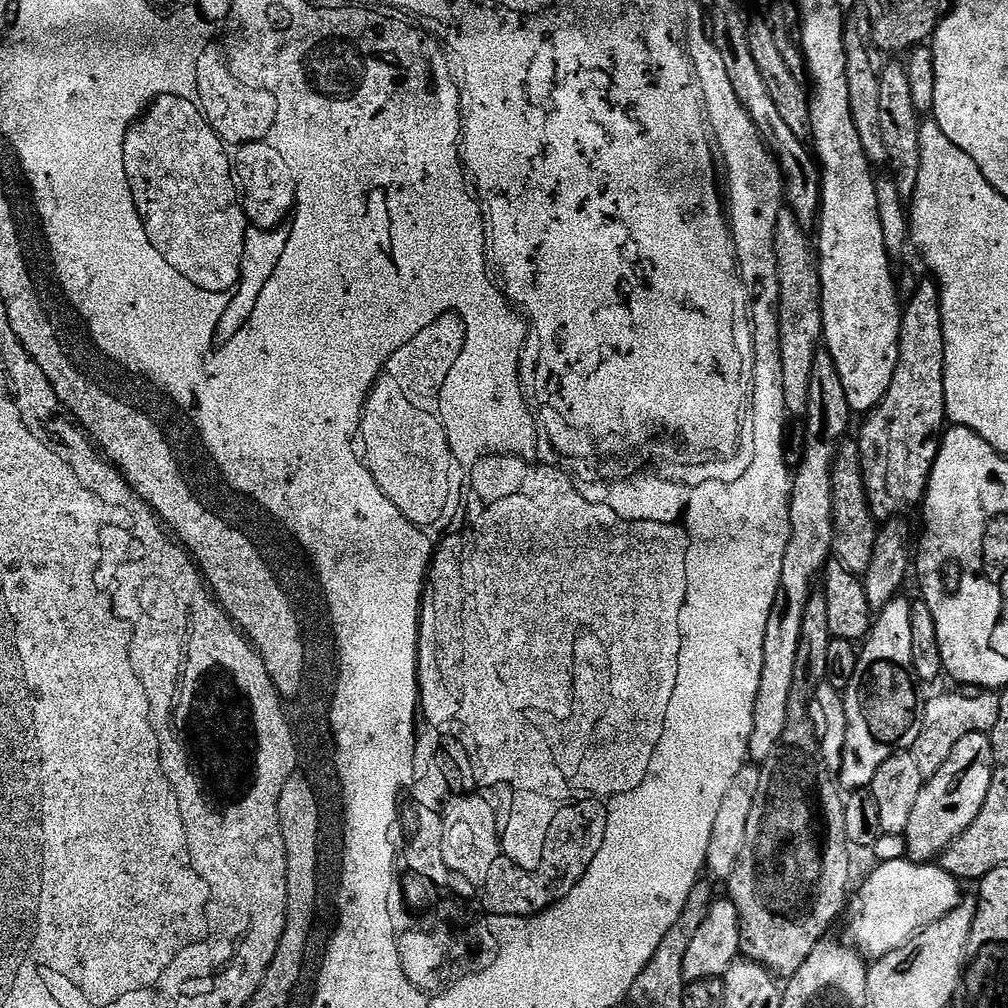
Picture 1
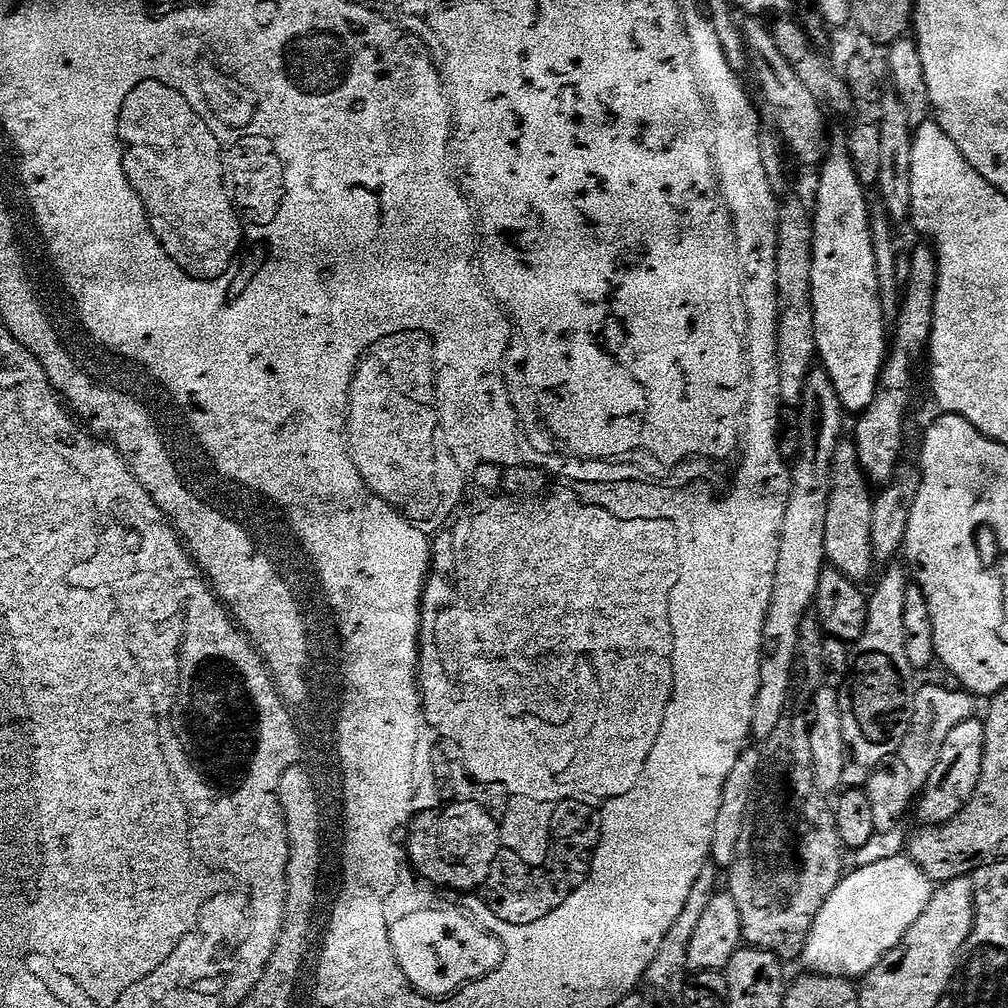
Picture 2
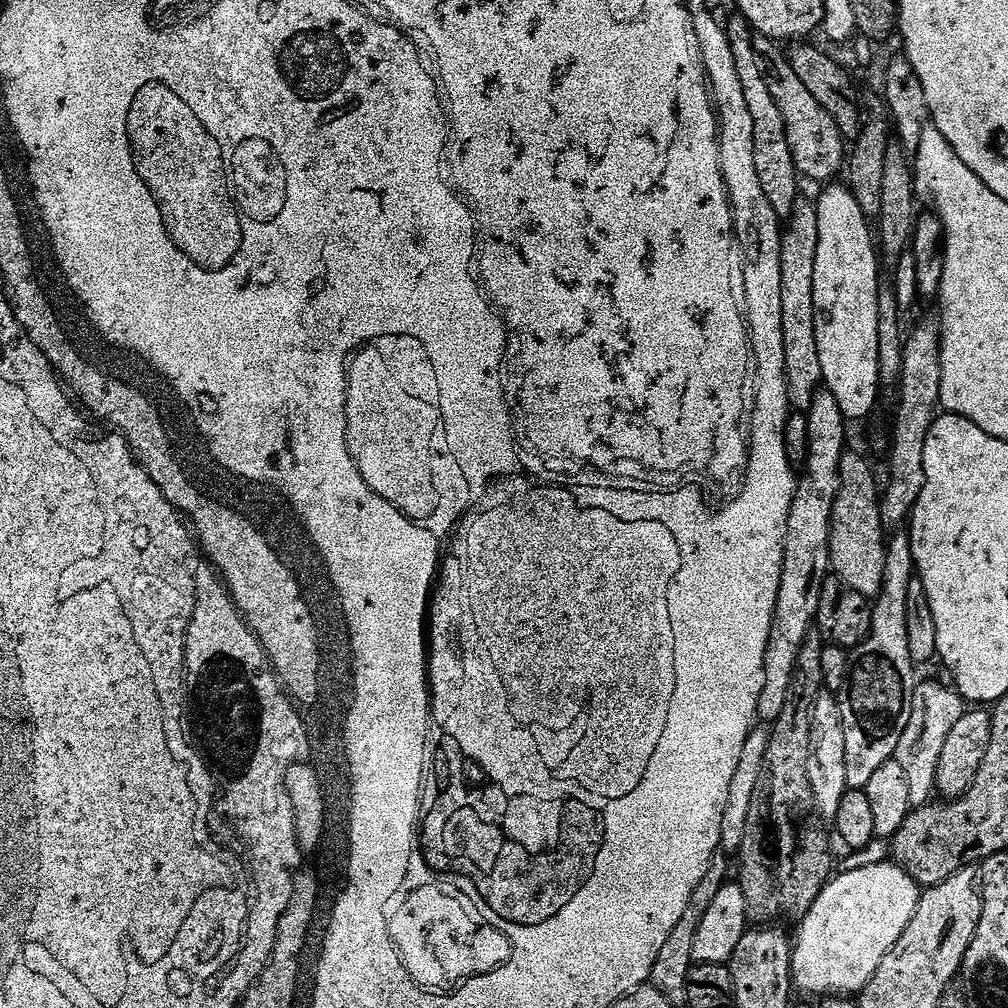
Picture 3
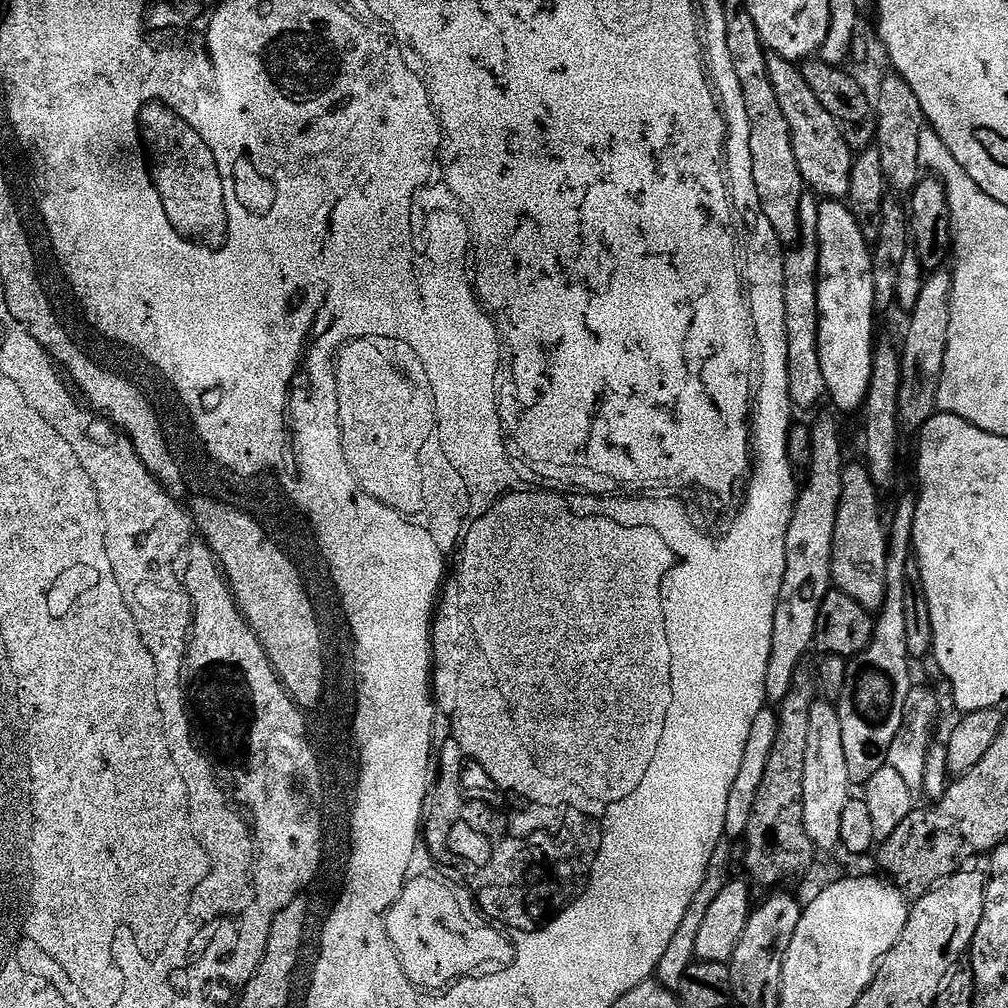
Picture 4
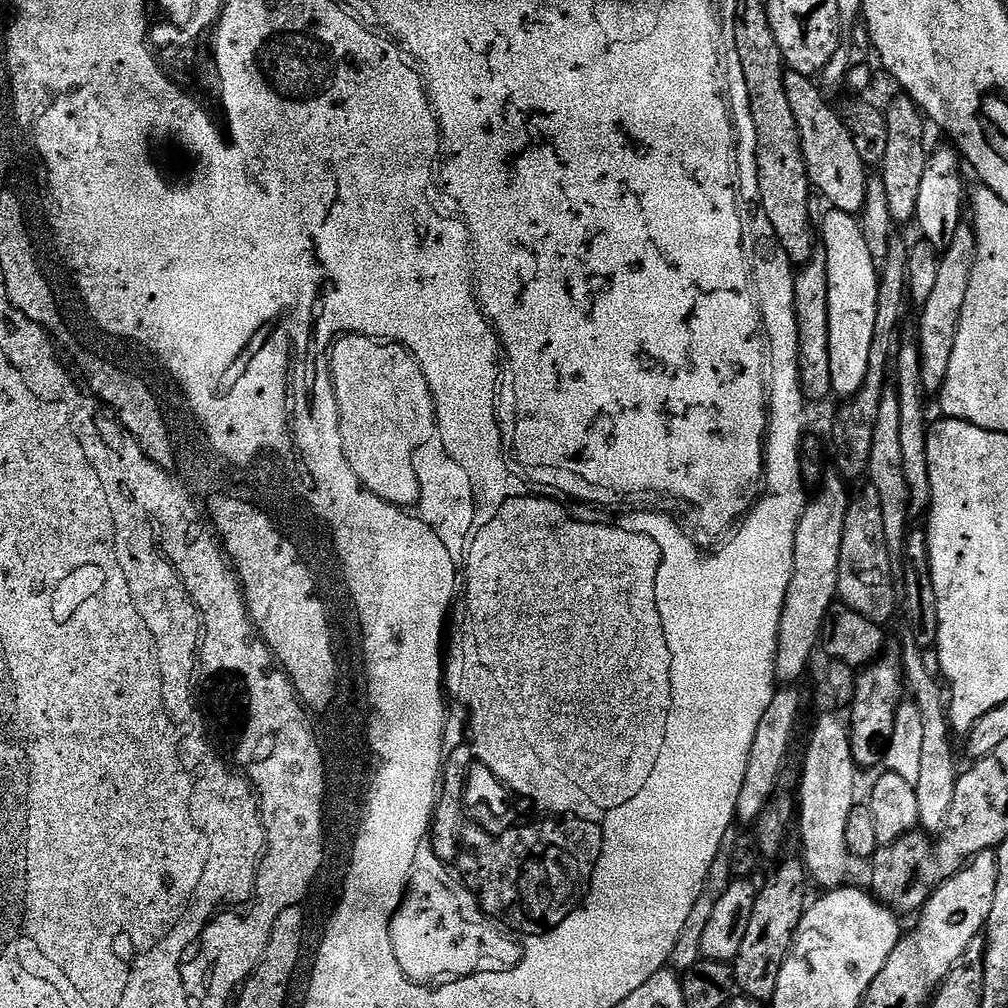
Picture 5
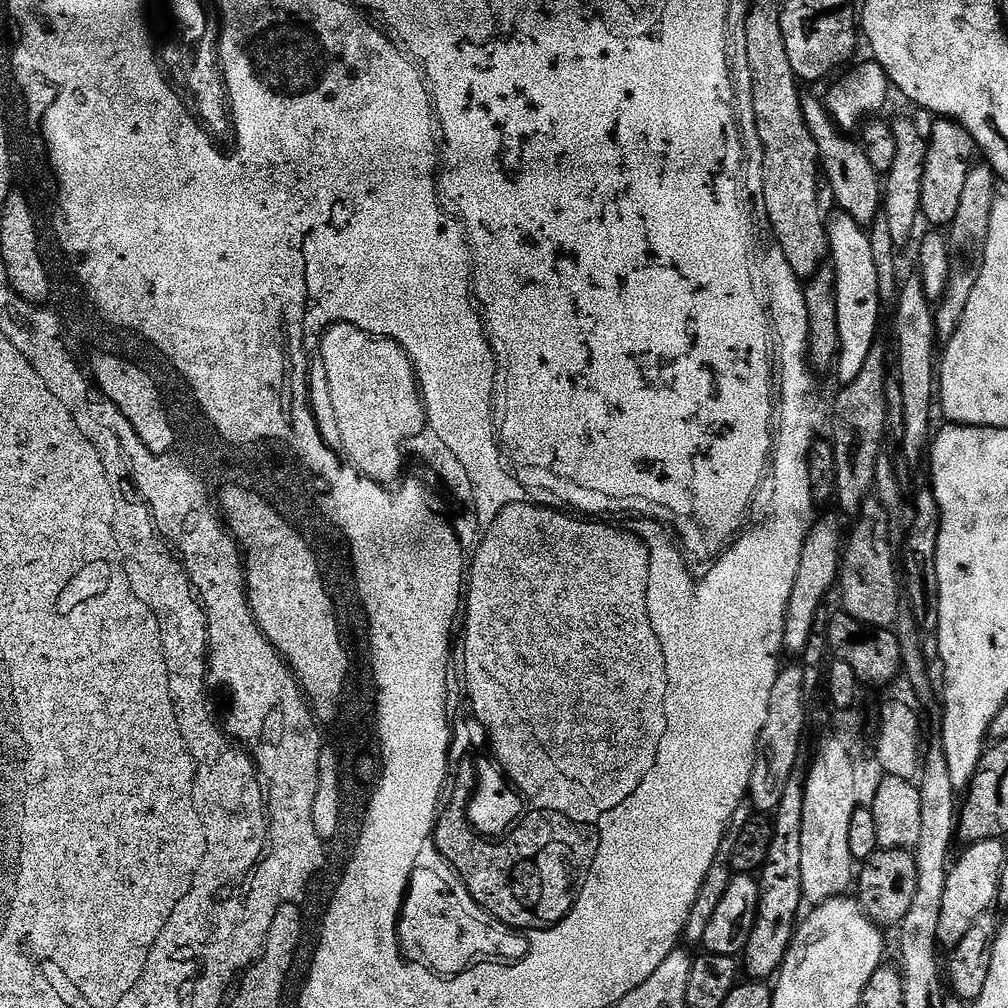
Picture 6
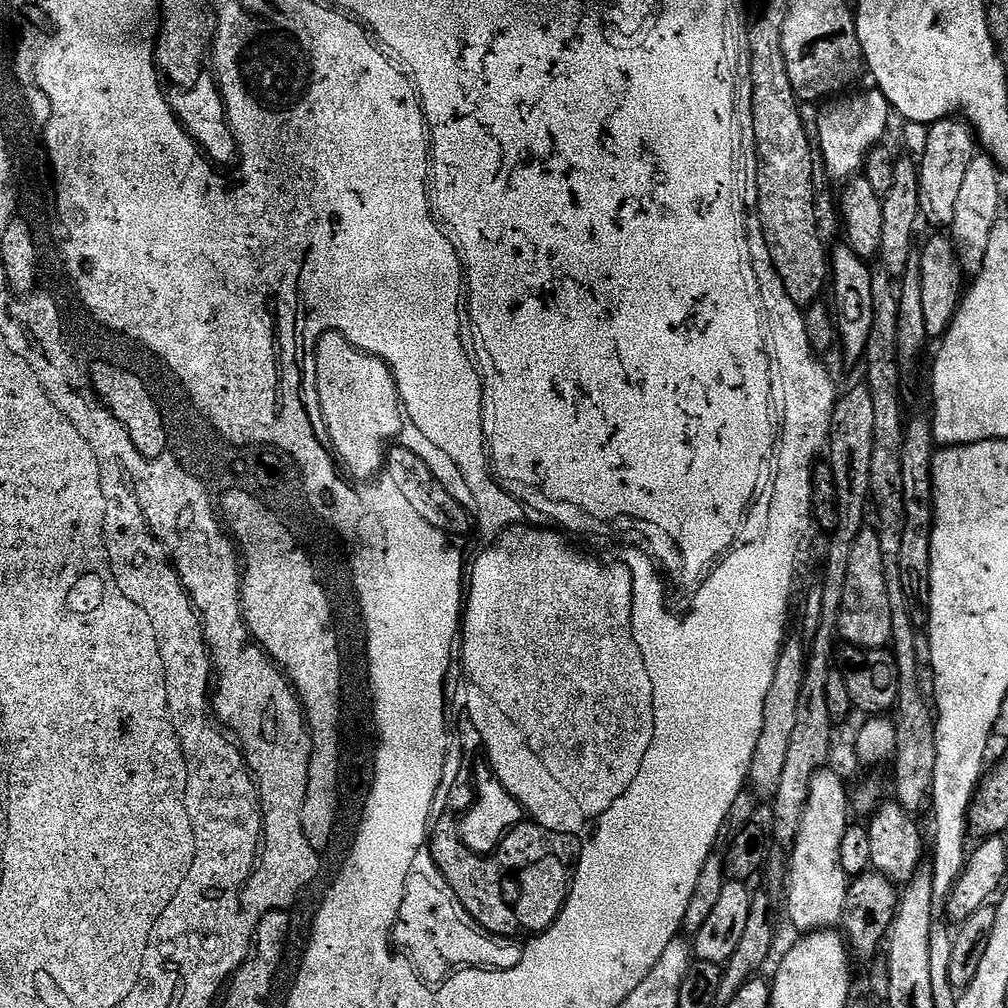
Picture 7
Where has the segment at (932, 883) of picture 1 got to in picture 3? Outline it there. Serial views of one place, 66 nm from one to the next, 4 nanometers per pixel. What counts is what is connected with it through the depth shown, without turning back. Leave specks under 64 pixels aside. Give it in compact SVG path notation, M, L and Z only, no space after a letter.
M887 862L888 864L868 864L865 868L852 868L849 872L833 875L826 887L820 891L818 898L814 902L814 906L810 906L810 910L799 921L800 933L794 936L794 947L792 950L792 983L797 993L805 992L811 998L848 998L853 994L859 994L870 982L870 978L878 970L878 966L882 962L882 958L886 958L886 954L890 954L890 950L898 942L898 938L902 938L902 934L906 930L906 926L910 926L910 922L916 913L916 907L922 895L921 885L914 882L914 878L910 878L910 874L905 868L900 867L895 862Z

